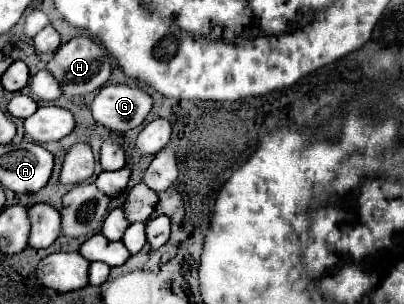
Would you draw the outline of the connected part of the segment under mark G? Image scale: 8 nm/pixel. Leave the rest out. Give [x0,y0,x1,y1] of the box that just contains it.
[90,84,152,132]

